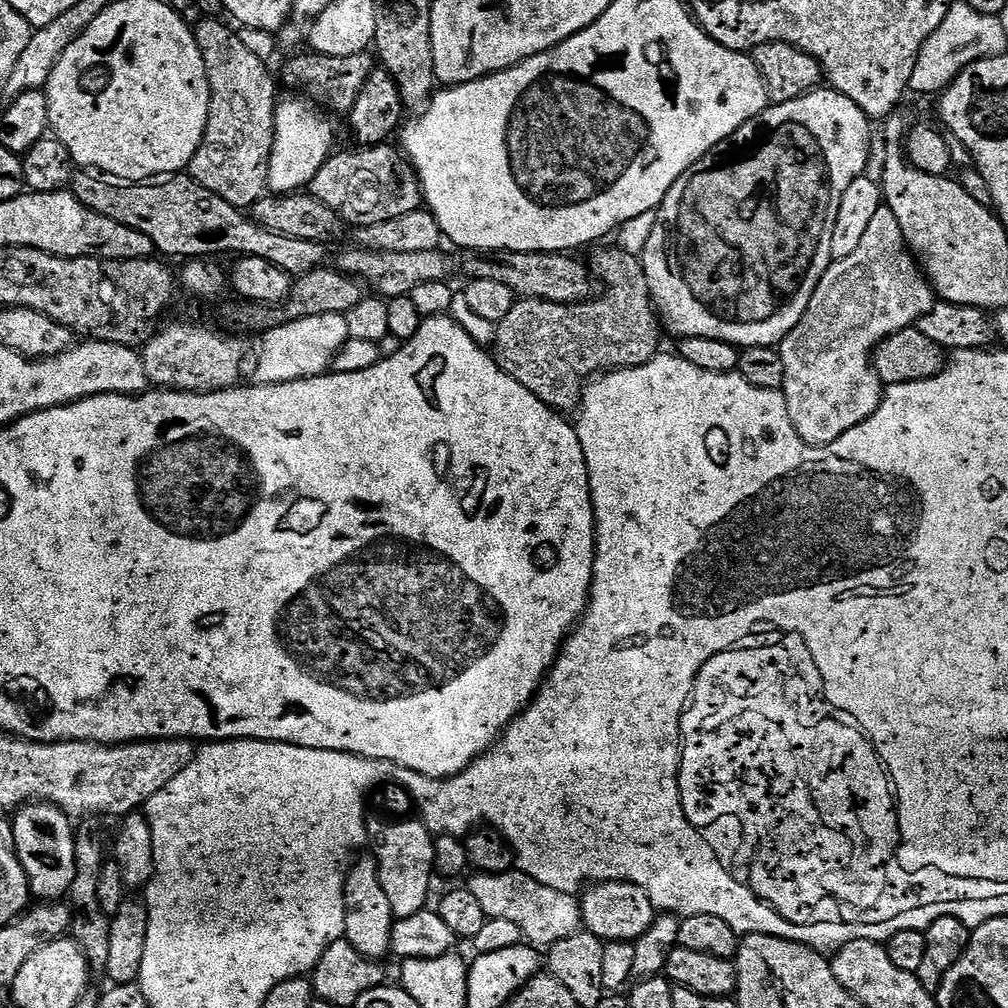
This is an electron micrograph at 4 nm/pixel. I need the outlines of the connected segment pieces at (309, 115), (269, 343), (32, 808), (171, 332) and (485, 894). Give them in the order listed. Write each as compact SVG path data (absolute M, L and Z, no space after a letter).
M281 99L276 105L276 133L268 163L268 188L276 194L296 194L307 189L314 174L334 152L331 122L324 120L325 113L309 99L303 99Z
M318 314L318 318L302 318L281 328L263 333L260 357L256 360L255 383L281 384L305 380L311 376L323 376L332 367L332 361L349 340L344 315Z
M30 804L15 813L12 829L16 853L26 870L33 897L40 902L56 902L69 895L74 882L74 846L76 837L69 817L51 804Z
M166 324L142 348L146 374L153 385L178 392L221 392L241 383L244 344L235 340L240 338L223 336L196 324Z
M509 870L502 874L476 874L466 884L468 891L478 898L485 917L490 920L505 920L518 926L521 937L537 950L552 948L564 938L581 931L579 899L571 892L550 890L534 882L525 872Z

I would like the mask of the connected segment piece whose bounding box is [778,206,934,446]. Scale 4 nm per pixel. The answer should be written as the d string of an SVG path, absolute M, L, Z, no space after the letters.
M886 206L880 207L879 210L875 212L874 219L870 221L870 226L867 228L865 236L862 237L861 244L858 245L858 250L854 250L854 254L850 254L846 258L833 260L832 265L826 270L826 274L818 282L818 286L810 298L810 306L806 306L806 314L802 314L798 326L794 326L794 330L790 330L790 334L786 334L786 338L781 340L778 345L782 366L785 367L782 391L784 393L784 401L786 402L786 410L790 414L790 422L794 426L794 430L804 440L805 444L809 446L833 444L835 440L842 438L842 434L854 430L854 426L866 422L866 418L870 418L874 415L885 393L885 389L882 387L874 367L874 353L876 348L883 340L893 336L894 333L901 332L904 328L913 327L913 325L919 322L919 320L932 309L933 303L934 289L932 285L928 283L920 265L916 263L912 253L908 251L908 245L904 243L902 226L898 226L898 218L894 218L894 210L890 210Z

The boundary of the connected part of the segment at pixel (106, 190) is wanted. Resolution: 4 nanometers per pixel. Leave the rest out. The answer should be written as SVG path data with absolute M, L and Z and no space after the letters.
M88 170L73 171L70 181L70 191L73 196L90 210L102 214L106 218L114 218L114 222L122 222L122 226L130 226L146 238L154 242L156 252L165 252L168 256L184 256L183 258L216 258L219 252L236 252L240 256L257 256L274 266L278 266L293 278L310 274L316 268L325 267L330 251L329 245L318 242L302 242L302 238L286 238L282 234L270 234L270 230L262 230L241 209L230 202L218 198L210 190L196 183L188 174L176 174L163 182L132 182L125 186L120 182L113 182L100 174L93 174Z

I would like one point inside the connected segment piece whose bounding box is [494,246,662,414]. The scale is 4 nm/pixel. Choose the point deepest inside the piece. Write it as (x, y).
(550, 348)

